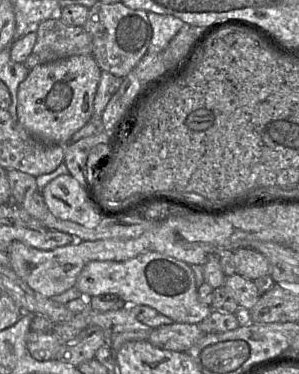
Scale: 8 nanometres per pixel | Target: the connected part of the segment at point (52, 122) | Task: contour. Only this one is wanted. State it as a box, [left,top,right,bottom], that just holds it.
[18,55,101,144]

